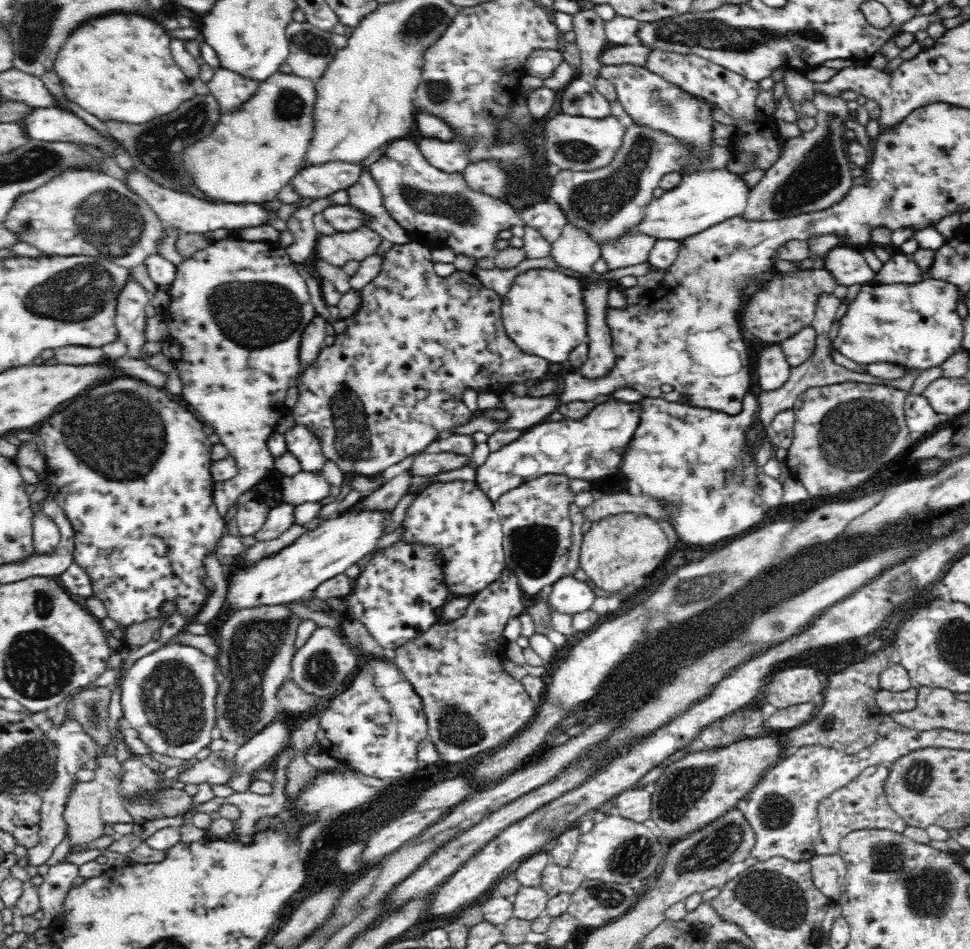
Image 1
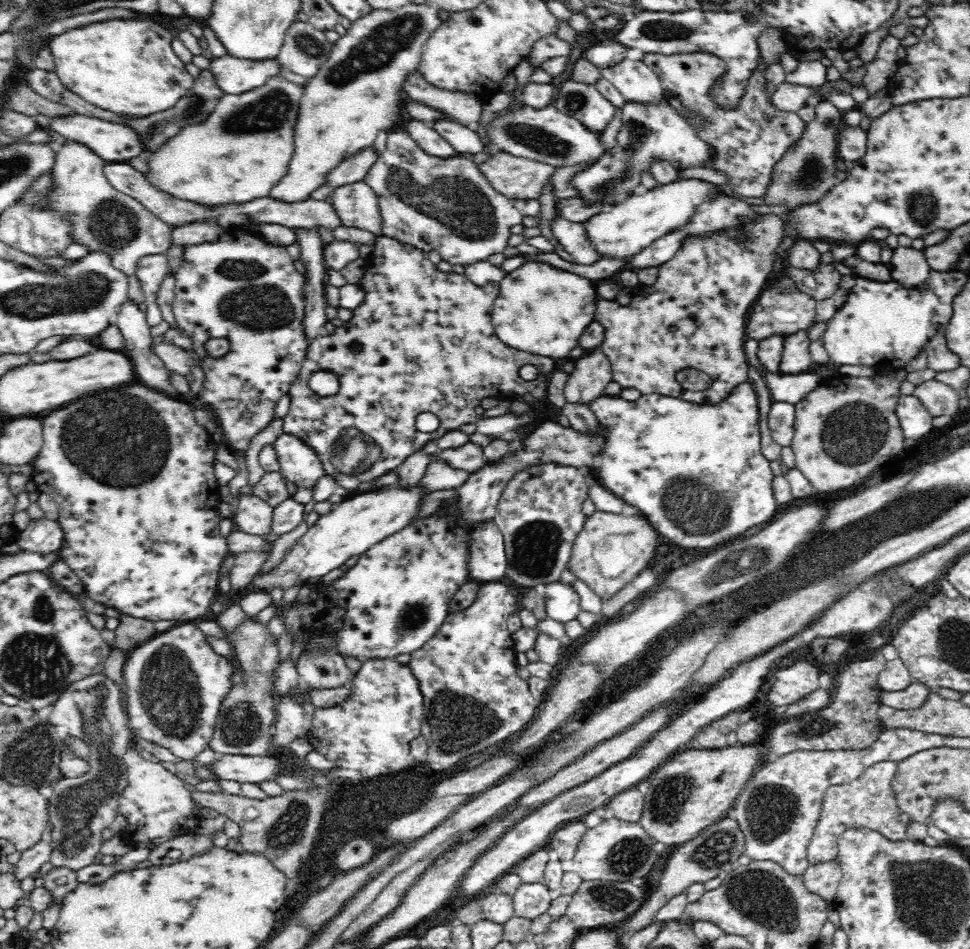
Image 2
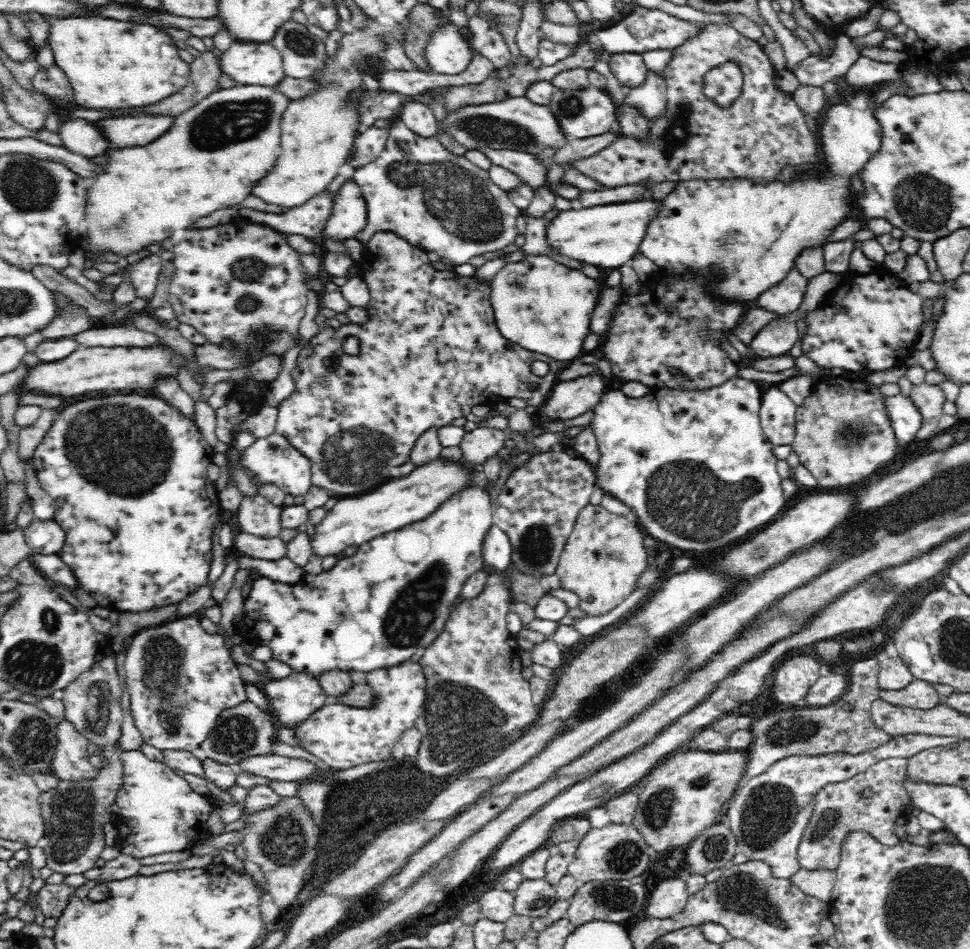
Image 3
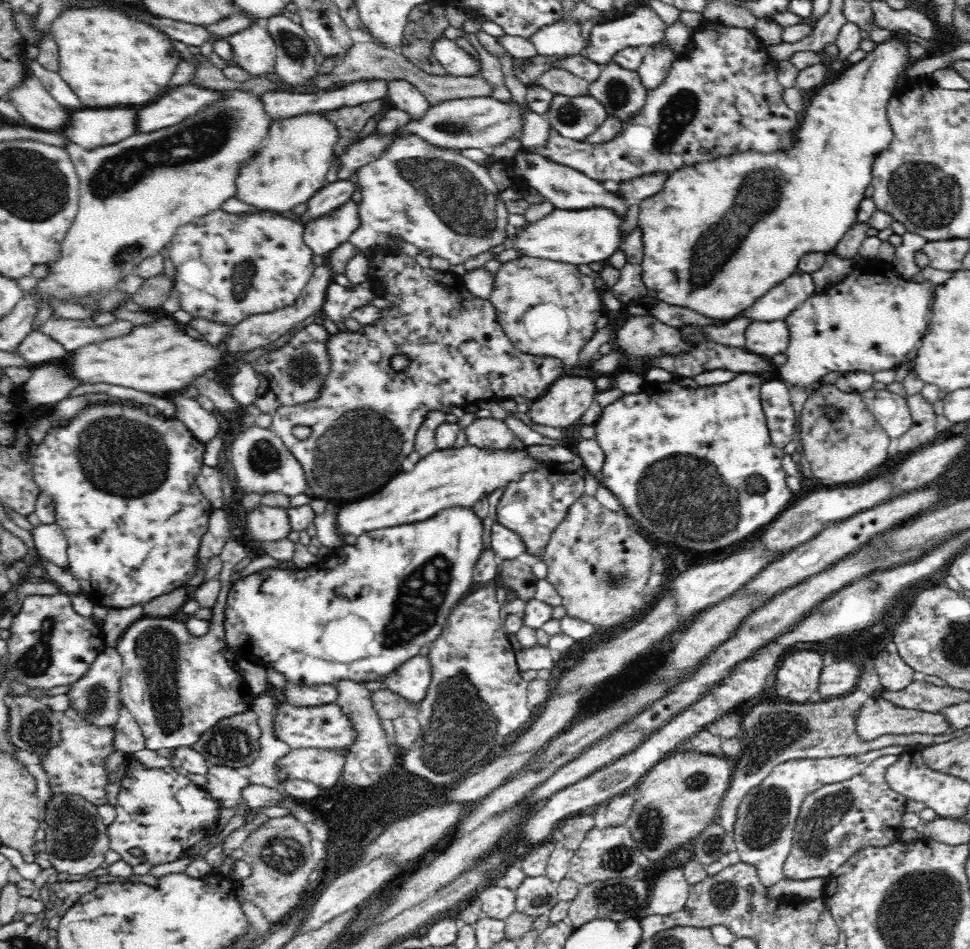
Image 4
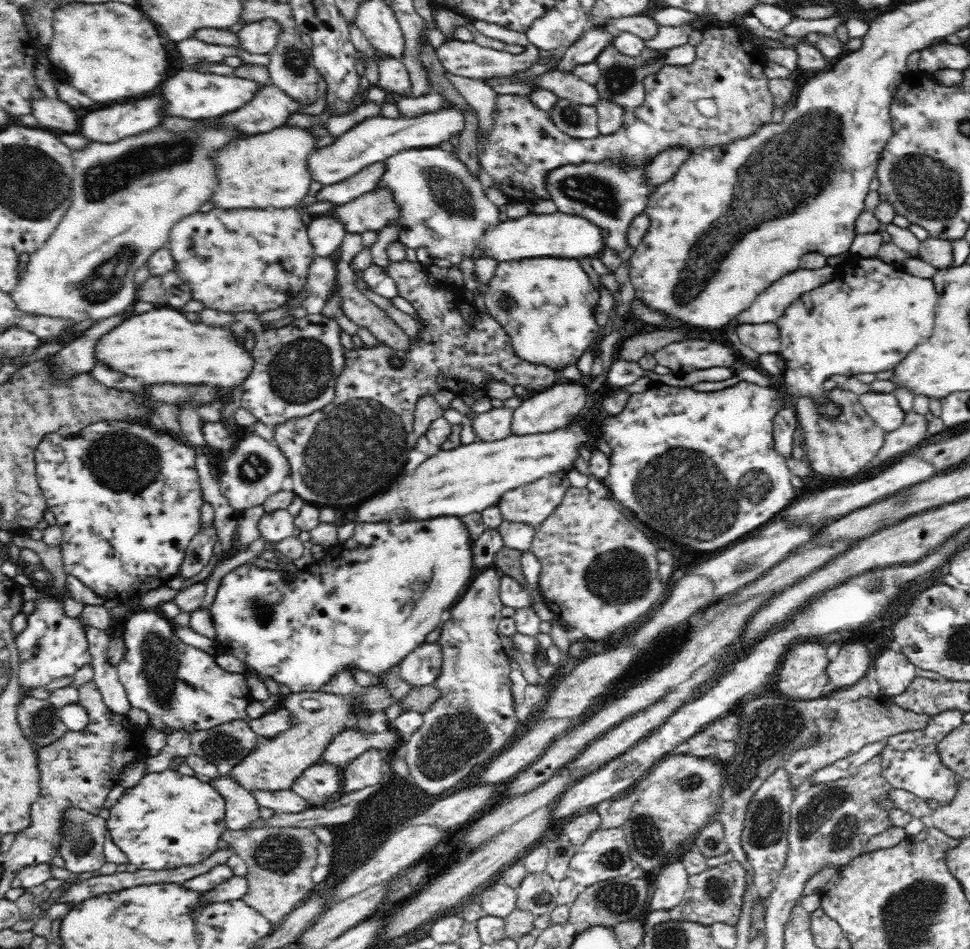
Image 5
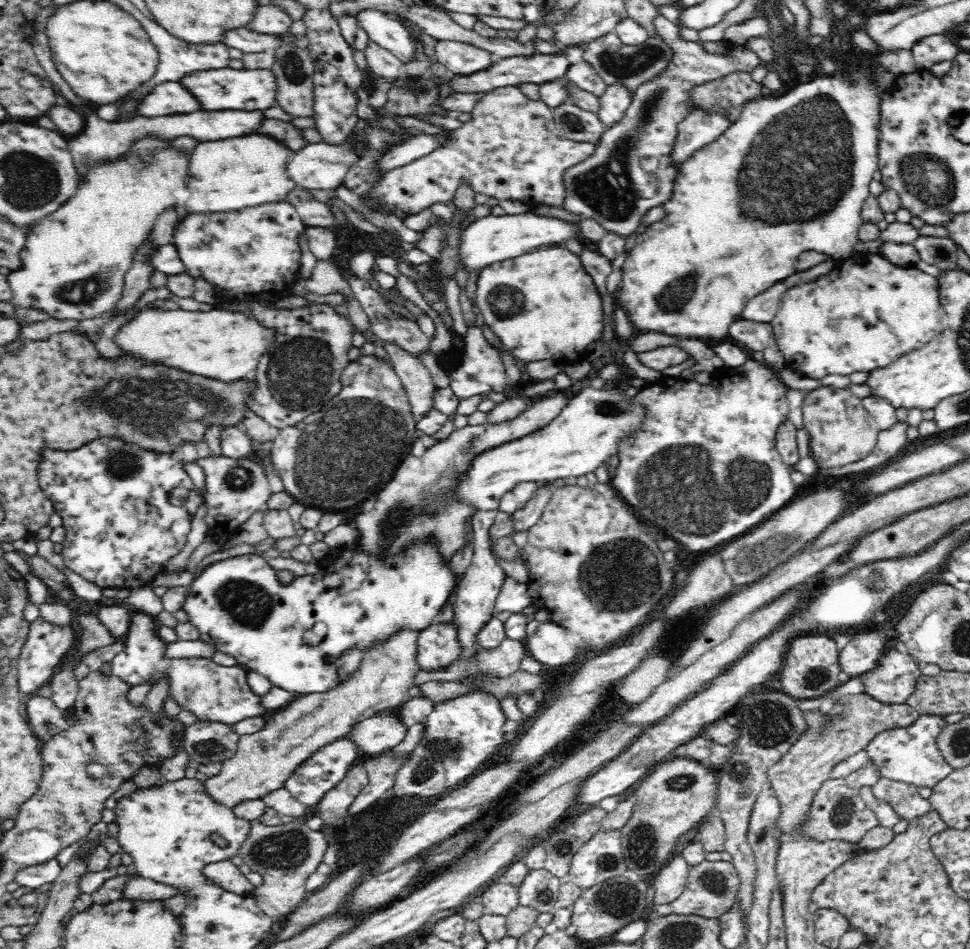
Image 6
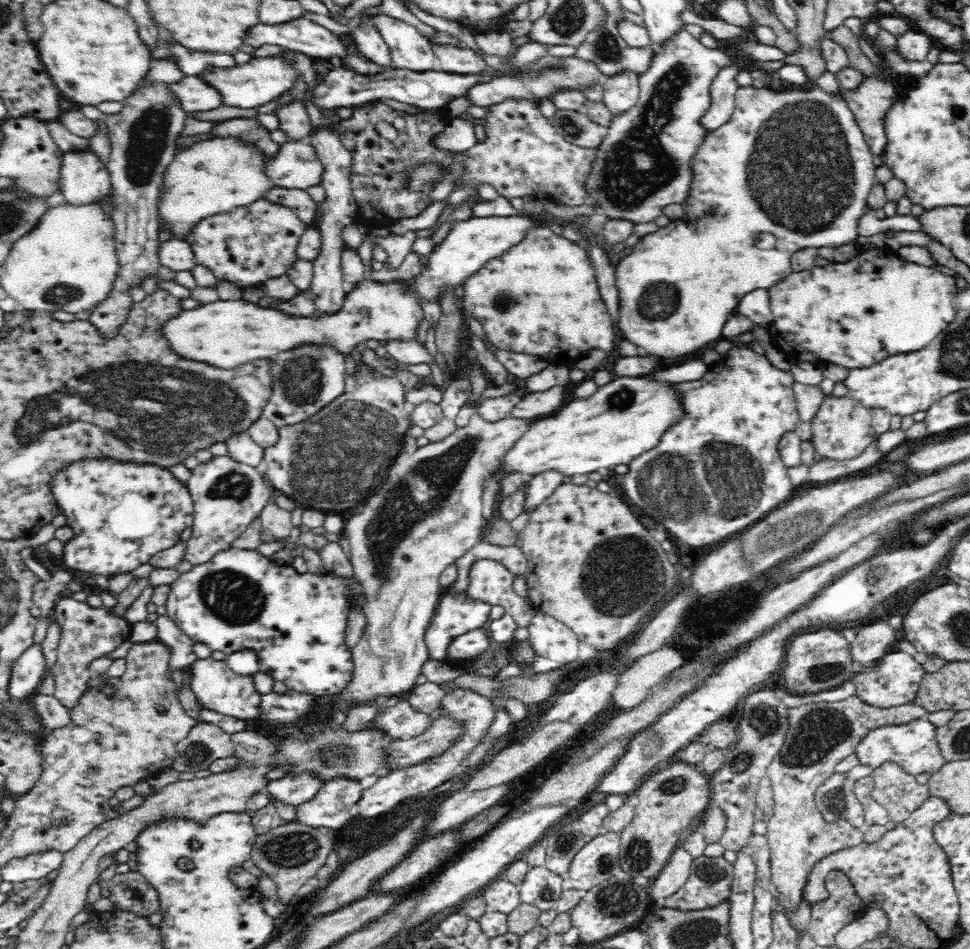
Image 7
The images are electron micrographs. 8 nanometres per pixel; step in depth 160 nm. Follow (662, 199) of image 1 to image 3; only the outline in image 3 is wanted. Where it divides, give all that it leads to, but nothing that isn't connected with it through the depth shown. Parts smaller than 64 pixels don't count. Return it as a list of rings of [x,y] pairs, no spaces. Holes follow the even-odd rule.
[[[648,195],[636,202],[577,206],[559,211],[546,228],[546,245],[550,254],[558,254],[597,268],[620,268],[632,262],[646,234],[646,226],[657,209],[658,202]]]

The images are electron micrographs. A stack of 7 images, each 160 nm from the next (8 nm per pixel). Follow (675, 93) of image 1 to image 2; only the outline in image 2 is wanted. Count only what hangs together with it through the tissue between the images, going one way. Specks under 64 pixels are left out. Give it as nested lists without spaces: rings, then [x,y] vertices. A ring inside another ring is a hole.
[[[624,57],[614,66],[601,69],[601,76],[621,92],[623,101],[661,101],[669,99],[658,75],[644,61]]]

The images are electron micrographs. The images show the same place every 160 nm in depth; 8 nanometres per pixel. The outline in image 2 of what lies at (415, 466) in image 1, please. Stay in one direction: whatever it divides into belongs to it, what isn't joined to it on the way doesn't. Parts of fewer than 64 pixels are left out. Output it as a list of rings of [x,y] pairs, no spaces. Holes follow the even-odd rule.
[[[469,440],[458,448],[439,451],[435,456],[435,460],[438,459],[448,461],[452,467],[459,469],[464,476],[482,470],[487,464],[482,445],[474,444]]]

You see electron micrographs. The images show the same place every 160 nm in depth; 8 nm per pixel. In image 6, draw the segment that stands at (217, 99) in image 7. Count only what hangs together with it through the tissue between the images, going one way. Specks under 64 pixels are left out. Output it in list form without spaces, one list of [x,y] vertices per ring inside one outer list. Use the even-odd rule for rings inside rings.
[[[175,81],[156,84],[151,93],[141,100],[135,115],[152,118],[198,110],[202,110],[202,101],[186,89],[182,81]]]

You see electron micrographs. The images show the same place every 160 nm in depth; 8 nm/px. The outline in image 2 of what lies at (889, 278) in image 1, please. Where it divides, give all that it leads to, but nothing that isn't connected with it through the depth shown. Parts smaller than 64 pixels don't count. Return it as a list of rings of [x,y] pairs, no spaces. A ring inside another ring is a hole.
[[[897,246],[893,251],[893,258],[889,264],[892,278],[903,288],[913,289],[918,293],[928,290],[930,268],[923,251],[915,248]]]

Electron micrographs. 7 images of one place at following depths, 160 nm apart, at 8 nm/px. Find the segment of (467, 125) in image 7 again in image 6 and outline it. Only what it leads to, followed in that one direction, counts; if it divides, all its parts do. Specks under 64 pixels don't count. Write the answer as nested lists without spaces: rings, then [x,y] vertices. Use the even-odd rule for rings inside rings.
[[[443,129],[440,134],[418,133],[404,142],[394,145],[388,154],[378,162],[378,169],[386,172],[408,164],[421,156],[430,154],[434,149],[448,144],[452,140],[452,130]]]

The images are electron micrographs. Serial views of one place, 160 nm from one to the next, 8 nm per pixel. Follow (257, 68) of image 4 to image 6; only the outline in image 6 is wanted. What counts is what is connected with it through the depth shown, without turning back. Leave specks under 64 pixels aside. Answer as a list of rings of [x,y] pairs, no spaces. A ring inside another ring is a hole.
[[[262,1],[257,6],[252,22],[247,26],[256,32],[278,34],[286,32],[292,22],[292,15],[286,13],[282,7]]]

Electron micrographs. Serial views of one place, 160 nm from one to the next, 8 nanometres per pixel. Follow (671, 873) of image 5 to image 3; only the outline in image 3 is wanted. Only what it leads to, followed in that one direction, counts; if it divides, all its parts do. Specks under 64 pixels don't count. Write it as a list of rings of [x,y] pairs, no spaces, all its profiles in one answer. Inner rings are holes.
[[[666,878],[652,890],[646,908],[648,912],[644,912],[644,916],[672,918],[684,910],[690,895],[687,884],[682,878]]]

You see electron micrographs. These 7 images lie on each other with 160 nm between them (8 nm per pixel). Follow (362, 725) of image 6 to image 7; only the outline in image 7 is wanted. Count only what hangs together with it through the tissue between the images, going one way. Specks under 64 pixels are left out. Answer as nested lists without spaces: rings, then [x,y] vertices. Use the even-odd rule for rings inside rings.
[[[403,697],[396,706],[386,708],[374,725],[394,740],[400,740],[424,733],[434,722],[432,713],[417,710],[408,698]]]

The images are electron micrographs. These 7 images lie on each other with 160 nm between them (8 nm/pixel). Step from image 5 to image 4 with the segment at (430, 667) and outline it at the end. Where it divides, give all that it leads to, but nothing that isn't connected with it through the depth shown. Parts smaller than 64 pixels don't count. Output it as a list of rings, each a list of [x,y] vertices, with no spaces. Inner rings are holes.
[[[414,655],[382,681],[388,685],[390,691],[419,704],[426,696],[431,678],[430,657]]]

